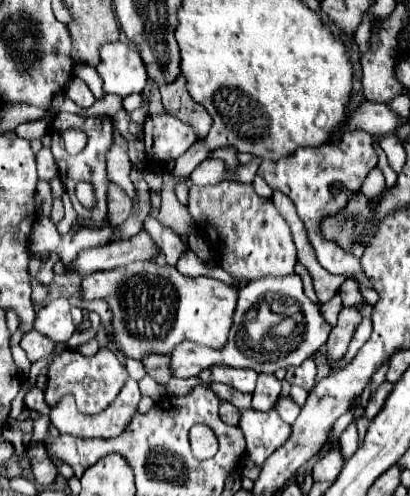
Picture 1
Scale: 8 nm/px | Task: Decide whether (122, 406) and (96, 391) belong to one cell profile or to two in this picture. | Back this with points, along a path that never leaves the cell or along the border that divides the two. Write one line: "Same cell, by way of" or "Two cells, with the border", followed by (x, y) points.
Two cells, with the border (77, 409), (85, 415), (94, 416), (99, 414), (113, 403), (123, 388), (125, 381), (129, 378)

